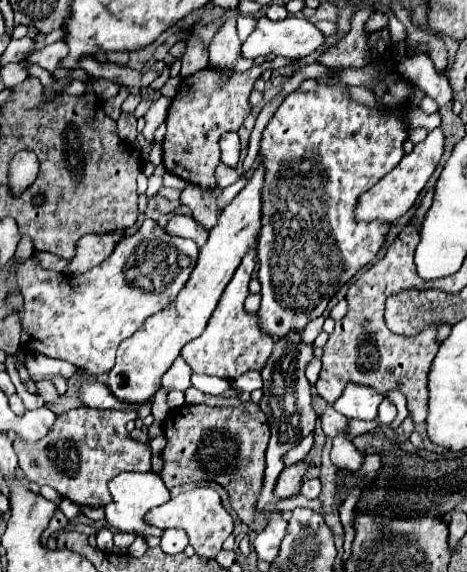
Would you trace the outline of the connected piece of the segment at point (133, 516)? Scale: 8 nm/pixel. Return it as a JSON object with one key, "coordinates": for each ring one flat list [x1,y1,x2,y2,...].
{"coordinates":[[121,472,113,480,109,480,107,486,111,492,111,502,103,510,105,510,105,520,111,528,119,532,133,532,133,534,143,534,143,536,149,536,149,534,161,536,159,528,147,528,147,524,141,524,141,516,145,516,145,512,149,512,155,506,165,504,171,498,161,476,157,476,155,472,143,472,143,474,141,472]]}

